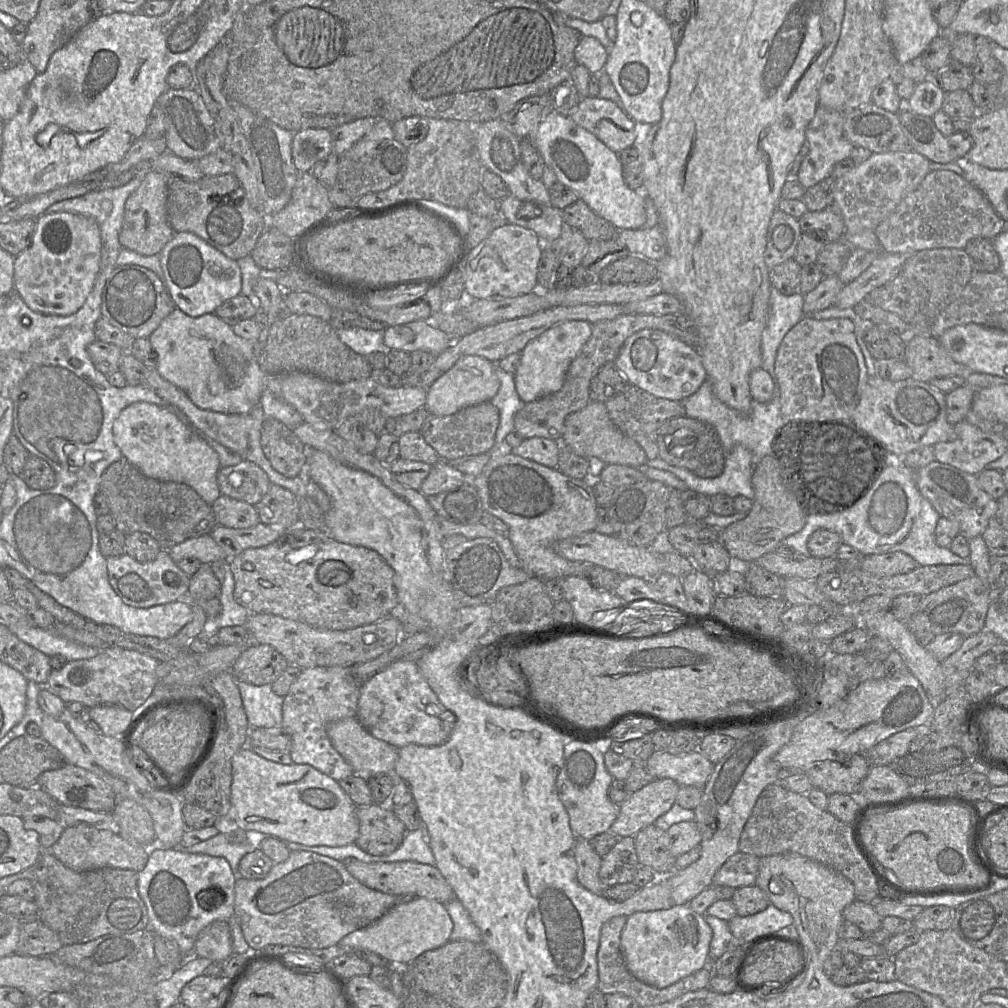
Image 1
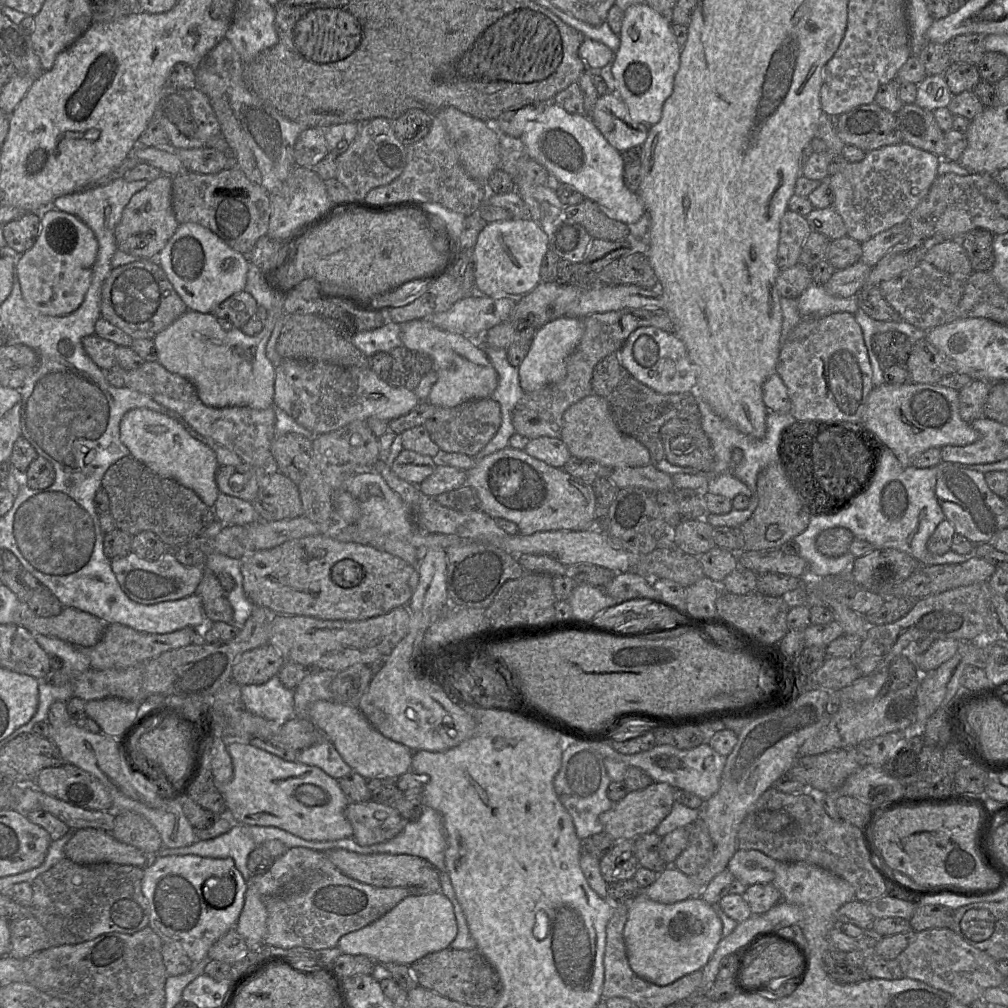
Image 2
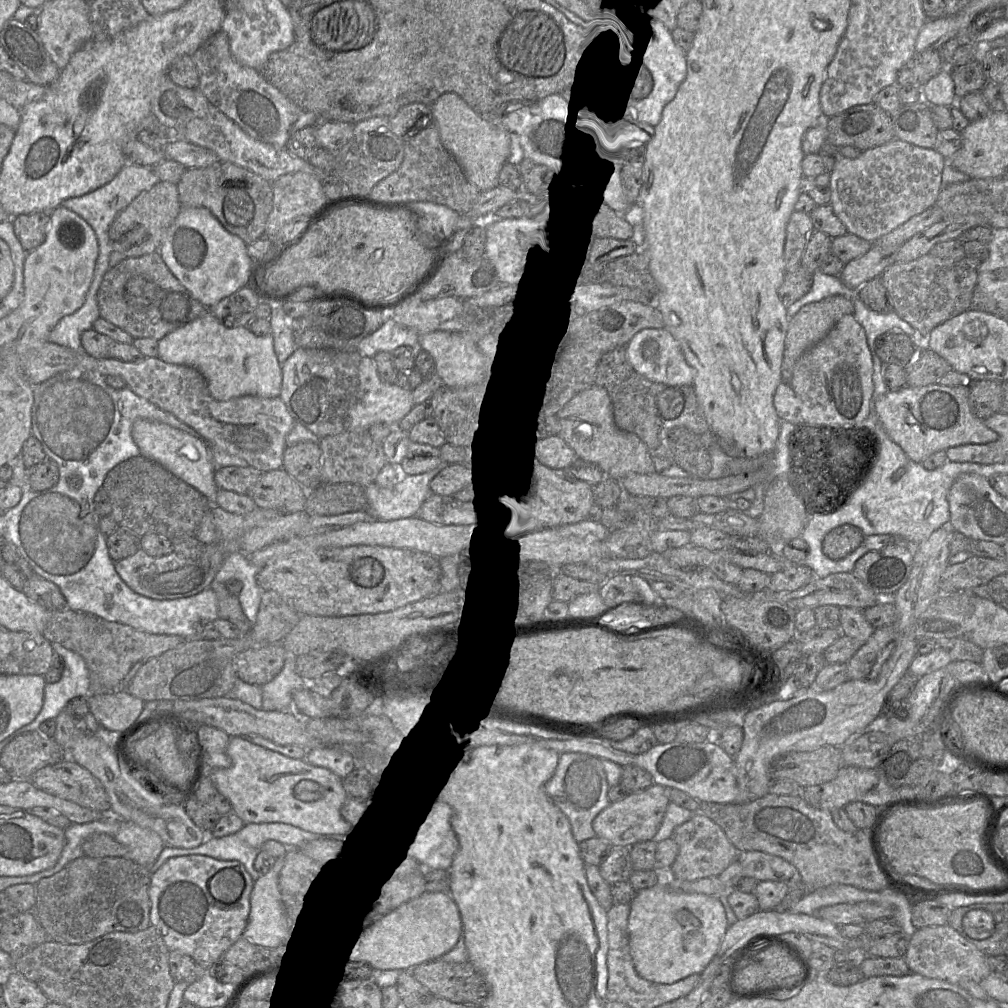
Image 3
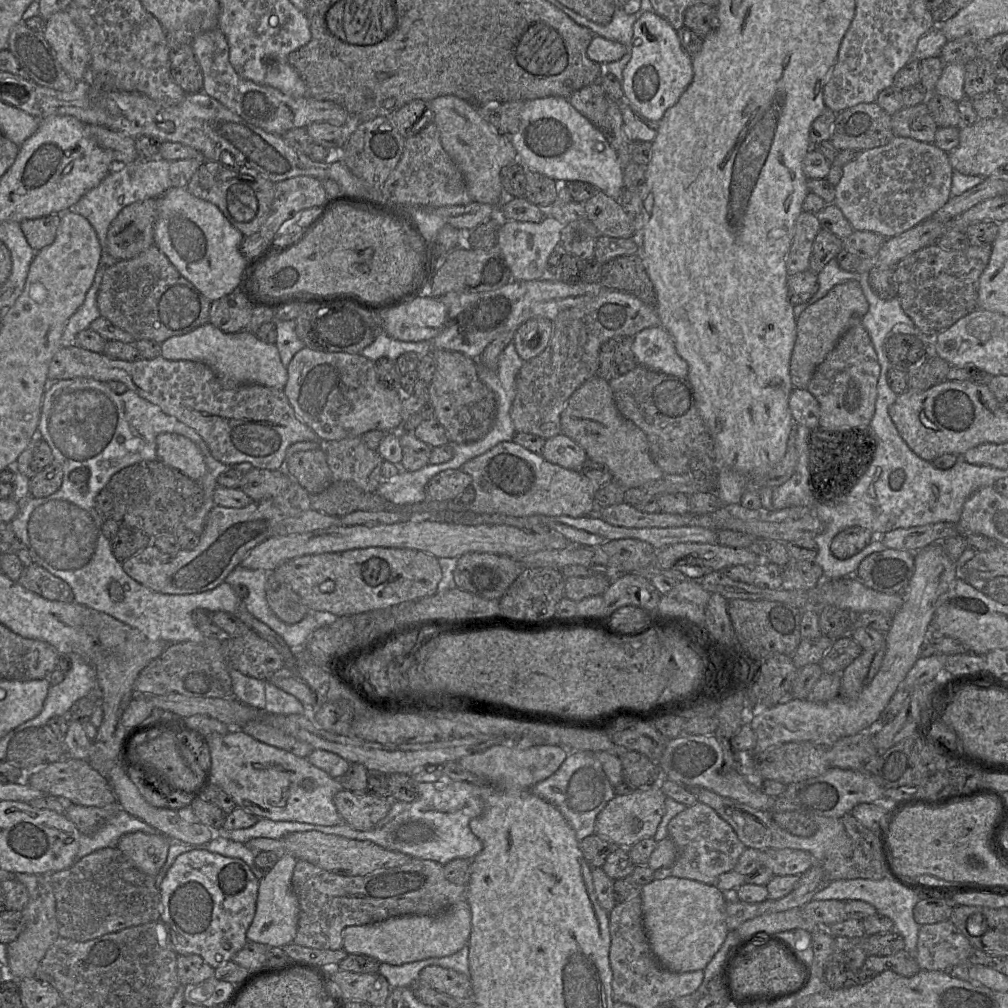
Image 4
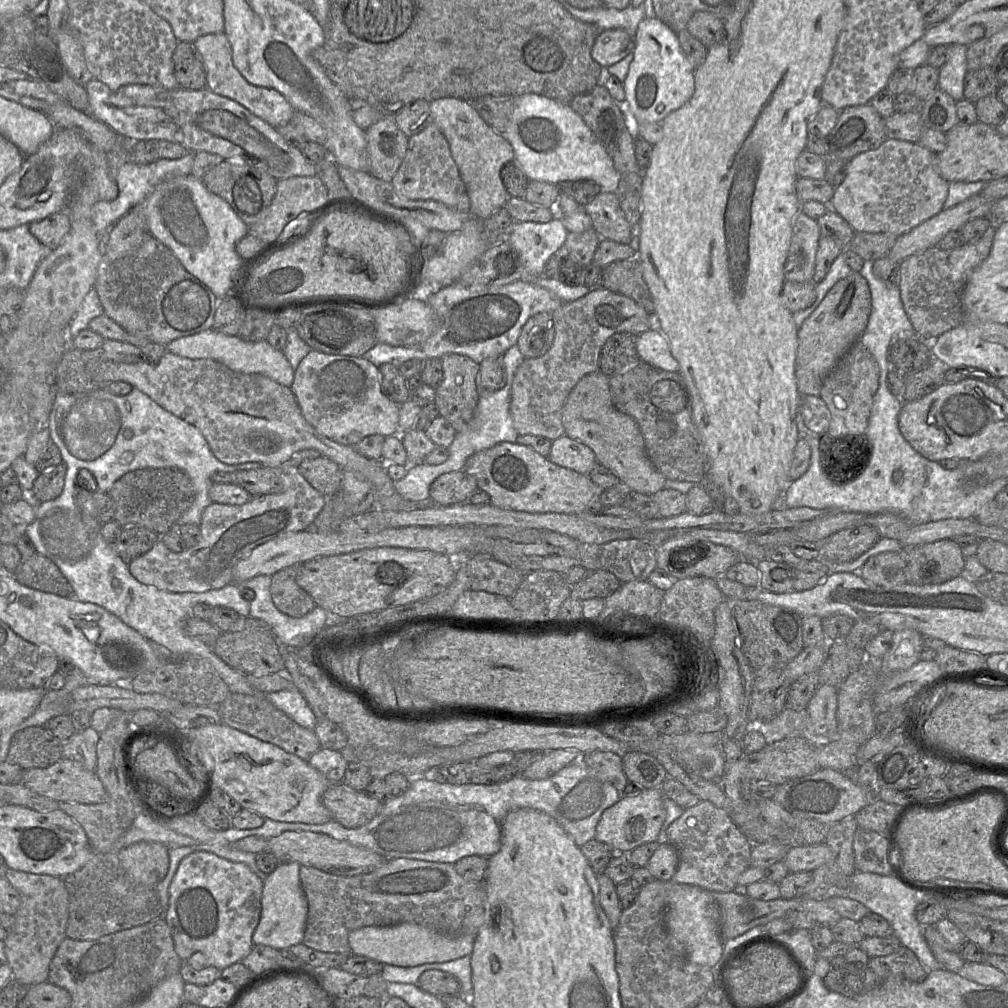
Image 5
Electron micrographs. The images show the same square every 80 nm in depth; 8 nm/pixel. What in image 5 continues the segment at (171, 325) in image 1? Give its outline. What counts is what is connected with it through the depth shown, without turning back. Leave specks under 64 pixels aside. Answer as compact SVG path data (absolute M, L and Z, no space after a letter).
M211 328L177 338L165 346L166 351L181 357L190 359L210 358L235 372L261 374L287 387L290 387L293 383L294 370L286 356L282 351L271 346L266 340L256 342L244 341L237 335L229 336Z

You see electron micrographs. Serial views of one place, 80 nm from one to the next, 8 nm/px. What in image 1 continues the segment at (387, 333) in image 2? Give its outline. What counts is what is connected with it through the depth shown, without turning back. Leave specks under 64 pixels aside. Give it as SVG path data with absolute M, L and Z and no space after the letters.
M346 328L336 330L339 339L356 353L368 356L372 352L388 353L383 341L384 330L370 330L364 328Z

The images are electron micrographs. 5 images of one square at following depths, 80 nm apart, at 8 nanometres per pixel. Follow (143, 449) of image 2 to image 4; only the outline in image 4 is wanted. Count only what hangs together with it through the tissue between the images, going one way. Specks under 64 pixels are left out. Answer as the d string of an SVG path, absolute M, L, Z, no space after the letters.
M161 433L156 437L157 460L173 467L195 482L206 472L204 457L189 438L176 433Z

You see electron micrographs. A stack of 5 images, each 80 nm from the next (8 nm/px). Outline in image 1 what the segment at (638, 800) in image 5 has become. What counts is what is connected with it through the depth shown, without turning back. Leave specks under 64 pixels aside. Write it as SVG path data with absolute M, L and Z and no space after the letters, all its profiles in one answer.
M654 778L640 790L631 793L619 806L619 815L608 831L618 837L635 836L641 829L651 825L665 814L676 802L681 785L671 778Z

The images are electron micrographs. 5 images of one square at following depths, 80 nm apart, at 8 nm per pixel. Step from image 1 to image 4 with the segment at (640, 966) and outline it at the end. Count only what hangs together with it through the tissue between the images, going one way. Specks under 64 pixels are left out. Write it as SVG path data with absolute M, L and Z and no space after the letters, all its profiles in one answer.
M669 875L643 886L640 897L644 929L660 964L675 973L704 970L724 944L729 932L726 894L715 885Z

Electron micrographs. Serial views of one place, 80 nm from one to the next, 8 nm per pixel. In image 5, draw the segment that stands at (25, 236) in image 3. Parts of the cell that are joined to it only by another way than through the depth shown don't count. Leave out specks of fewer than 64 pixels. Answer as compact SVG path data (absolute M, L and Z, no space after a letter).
M67 212L54 213L43 220L28 225L30 233L51 250L57 248L71 228L71 217Z

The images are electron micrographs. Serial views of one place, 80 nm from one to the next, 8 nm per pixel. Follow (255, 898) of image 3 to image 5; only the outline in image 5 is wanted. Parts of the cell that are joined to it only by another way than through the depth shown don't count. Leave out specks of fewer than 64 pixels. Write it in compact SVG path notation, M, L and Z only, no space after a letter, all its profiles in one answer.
M298 862L279 863L263 882L260 920L252 936L254 945L266 945L281 950L302 943L308 901L300 884L300 866Z

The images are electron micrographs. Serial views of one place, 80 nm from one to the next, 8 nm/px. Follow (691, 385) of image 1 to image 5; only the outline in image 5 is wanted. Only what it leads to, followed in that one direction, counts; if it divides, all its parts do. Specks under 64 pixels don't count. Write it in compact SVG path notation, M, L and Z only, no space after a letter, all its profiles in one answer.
M648 330L637 338L637 351L641 361L661 370L679 372L678 361L672 356L666 337L656 330Z

